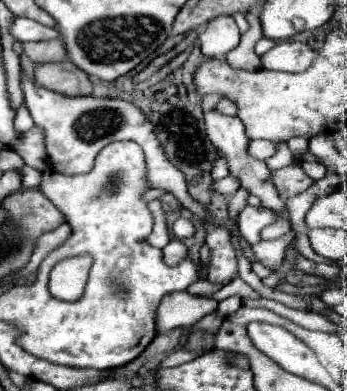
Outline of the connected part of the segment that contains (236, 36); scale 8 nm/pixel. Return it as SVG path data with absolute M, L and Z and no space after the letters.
M220 16L208 22L204 34L200 34L202 54L208 58L222 58L234 50L240 42L240 32L230 16Z

